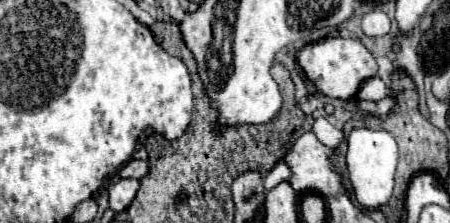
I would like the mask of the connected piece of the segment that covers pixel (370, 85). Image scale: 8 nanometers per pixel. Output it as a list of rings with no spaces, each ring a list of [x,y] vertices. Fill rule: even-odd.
[[[380,77],[366,79],[358,91],[358,99],[384,99],[386,95],[388,95],[388,87]]]

